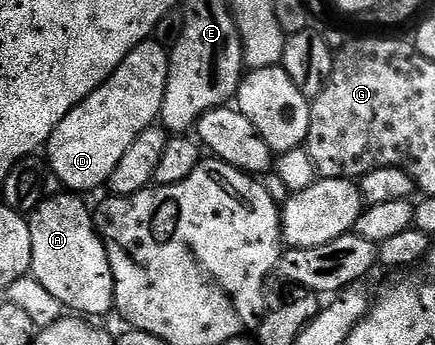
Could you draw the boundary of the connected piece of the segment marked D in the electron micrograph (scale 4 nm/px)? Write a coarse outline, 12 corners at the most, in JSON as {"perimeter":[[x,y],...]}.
{"perimeter":[[145,40],[48,138],[61,187],[107,183],[166,96]]}

